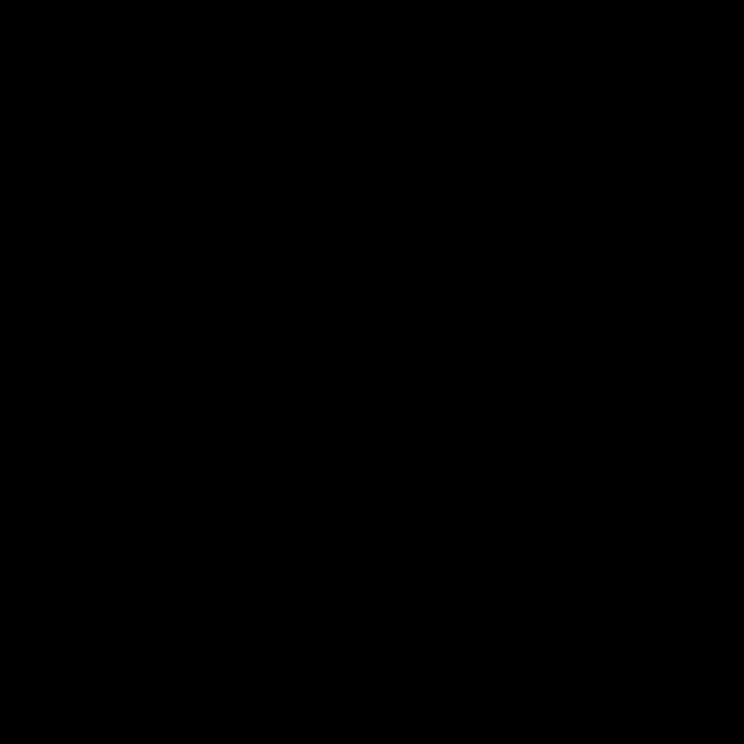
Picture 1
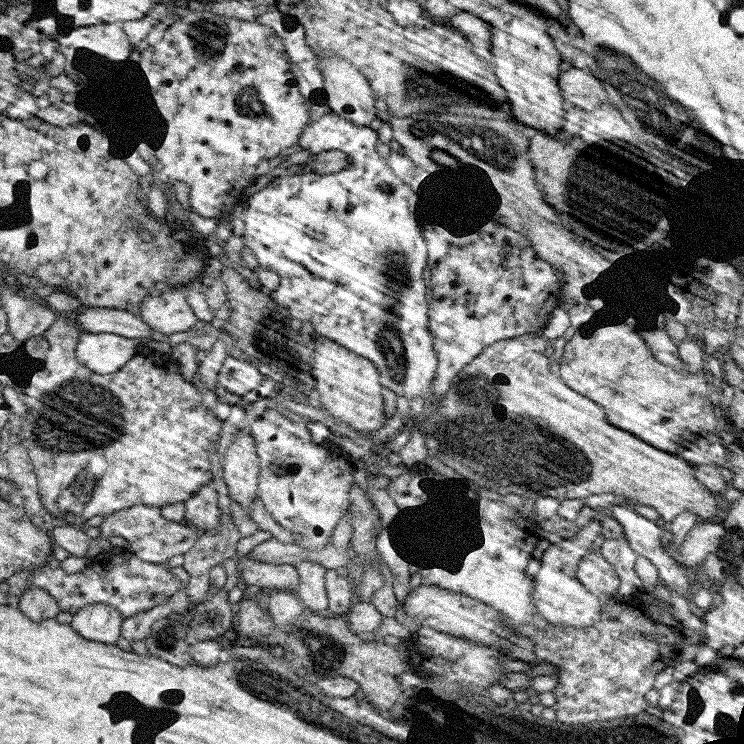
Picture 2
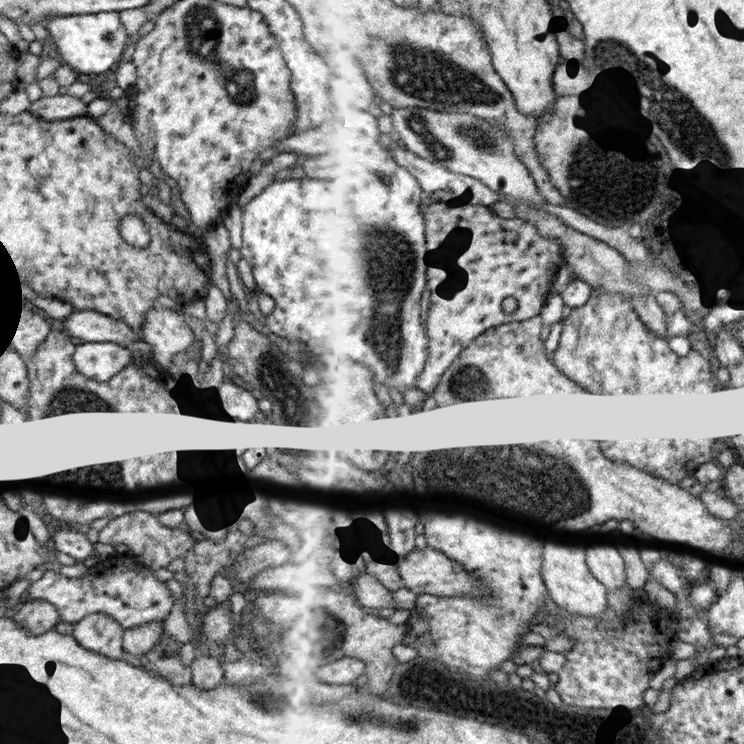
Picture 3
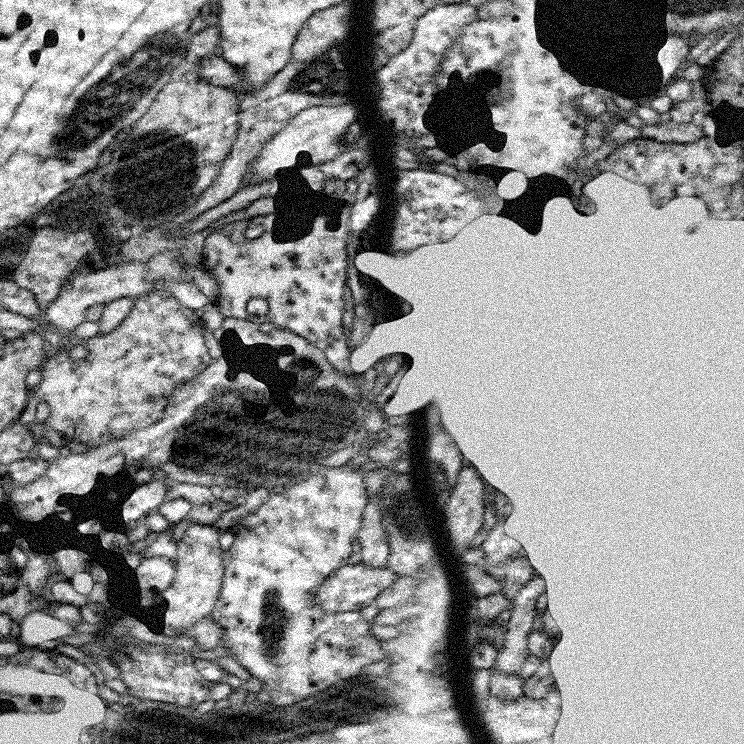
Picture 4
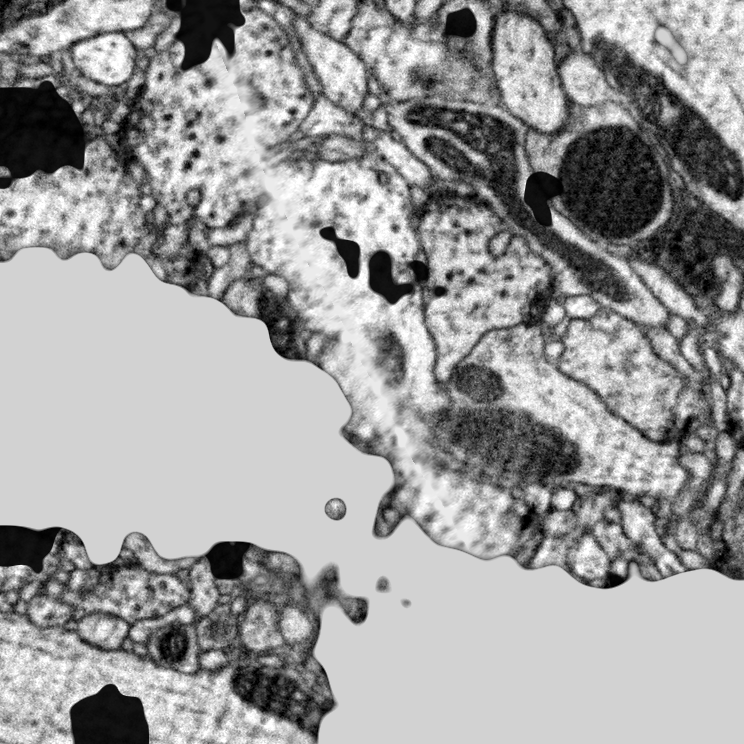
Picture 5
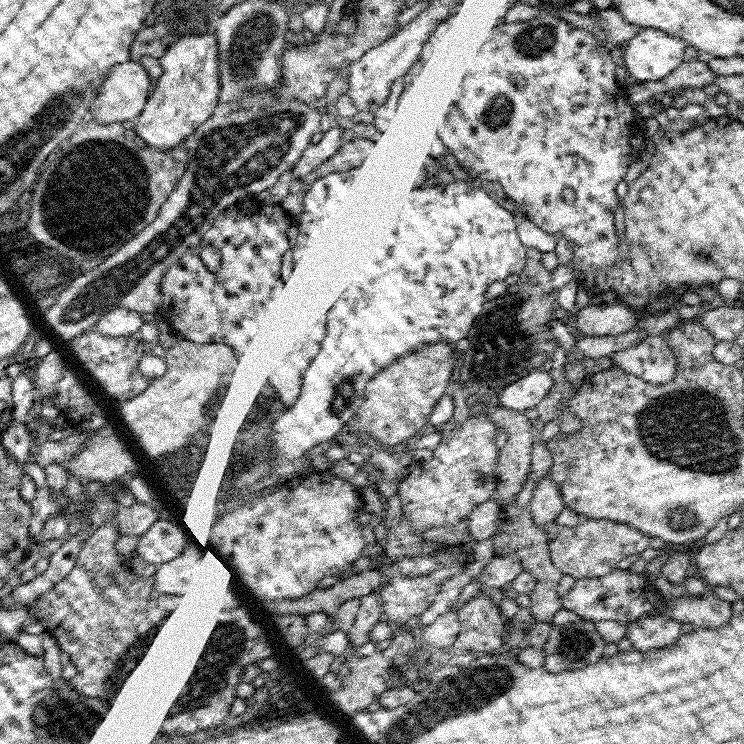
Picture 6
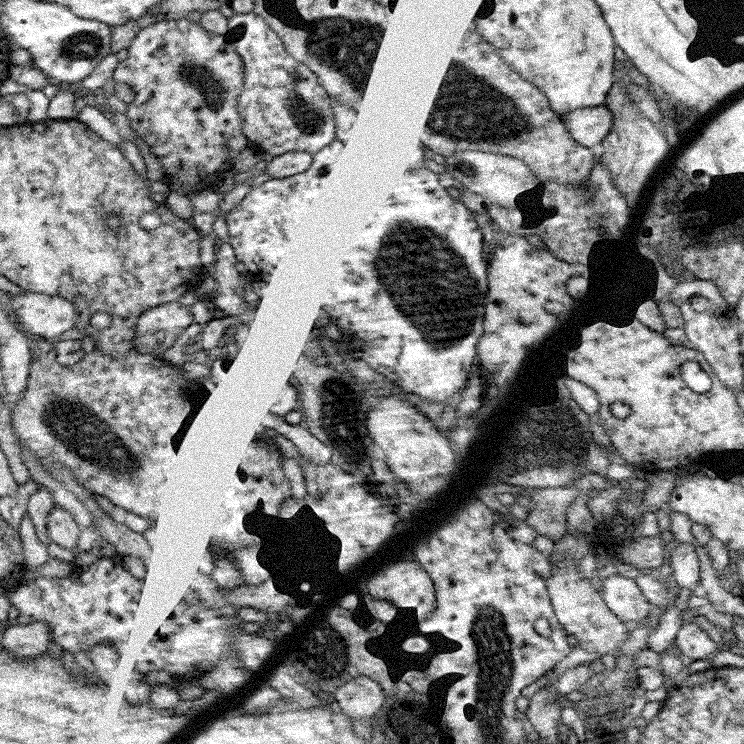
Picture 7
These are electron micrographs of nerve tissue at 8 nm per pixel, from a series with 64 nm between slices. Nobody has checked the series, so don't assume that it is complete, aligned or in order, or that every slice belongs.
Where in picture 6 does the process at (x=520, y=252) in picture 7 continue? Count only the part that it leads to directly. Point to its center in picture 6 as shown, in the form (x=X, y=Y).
(x=243, y=305)

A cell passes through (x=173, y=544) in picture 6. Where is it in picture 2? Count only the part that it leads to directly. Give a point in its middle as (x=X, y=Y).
(x=597, y=575)

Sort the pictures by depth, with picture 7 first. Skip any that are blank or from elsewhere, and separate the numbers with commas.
7, 4, 3, 2, 5, 6

